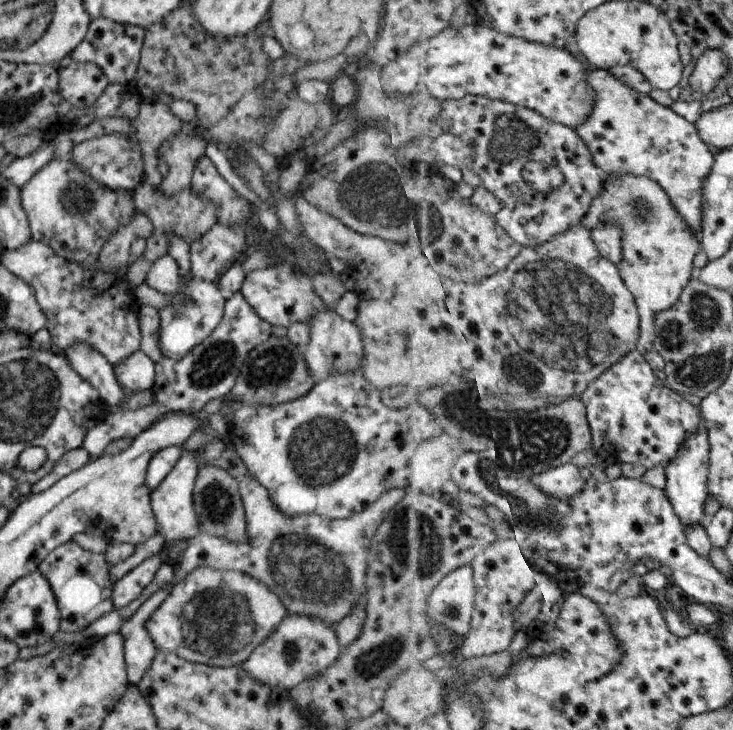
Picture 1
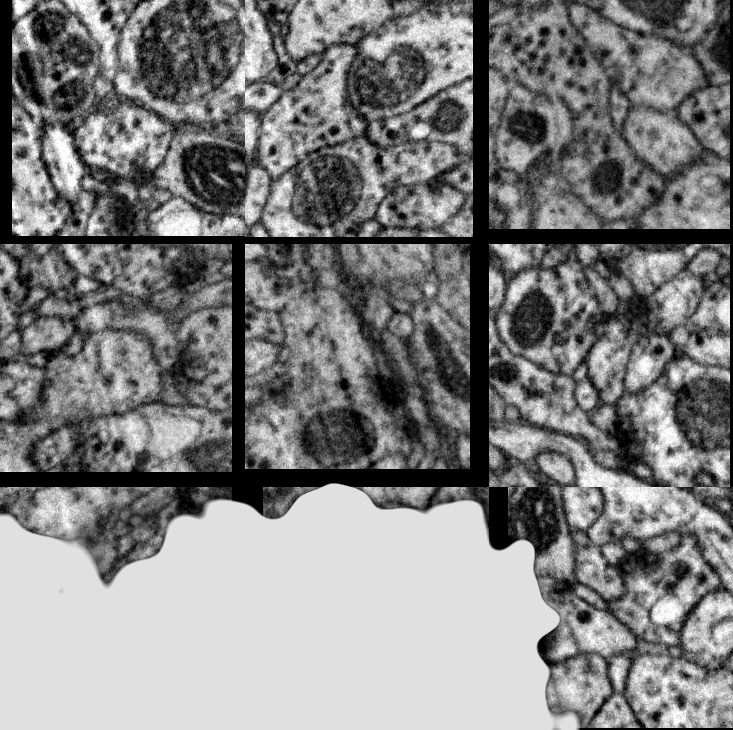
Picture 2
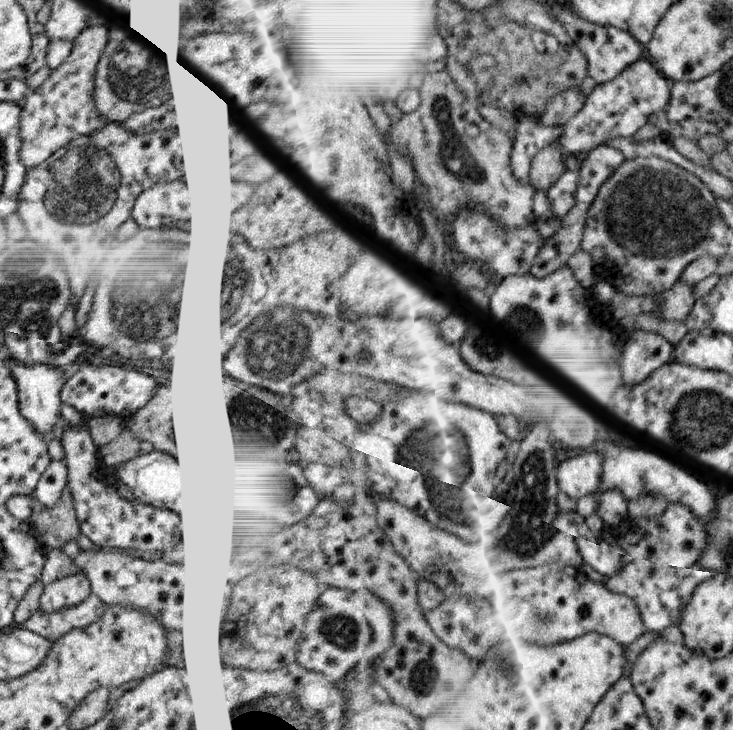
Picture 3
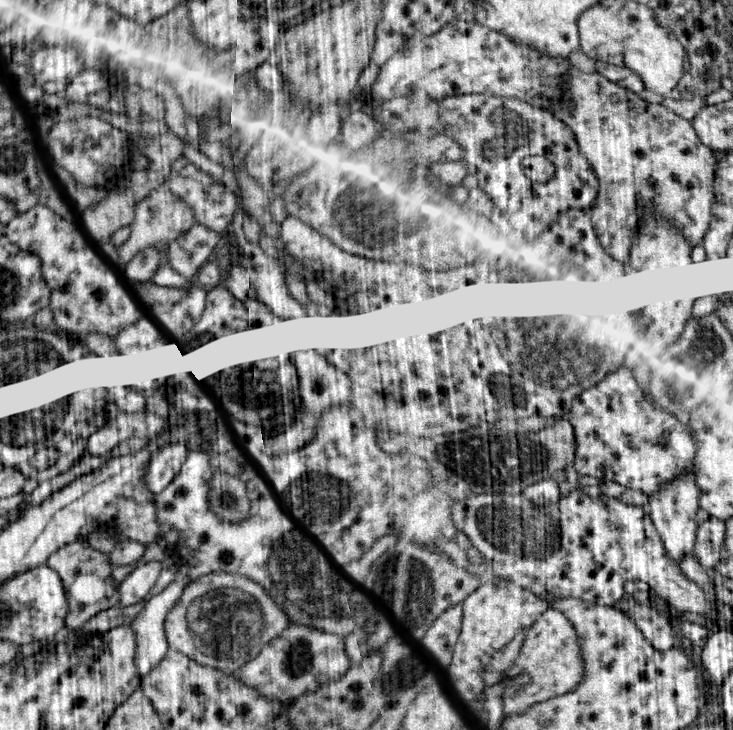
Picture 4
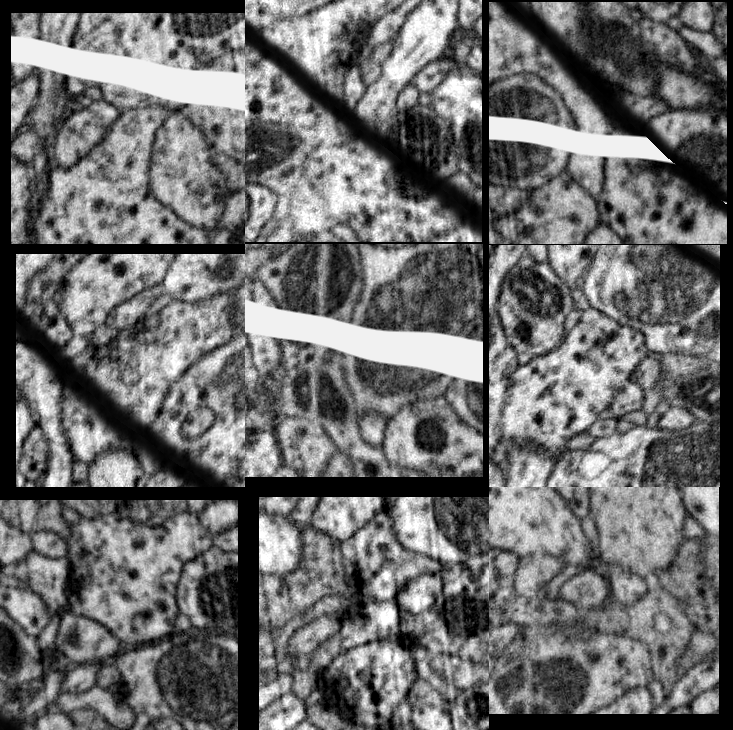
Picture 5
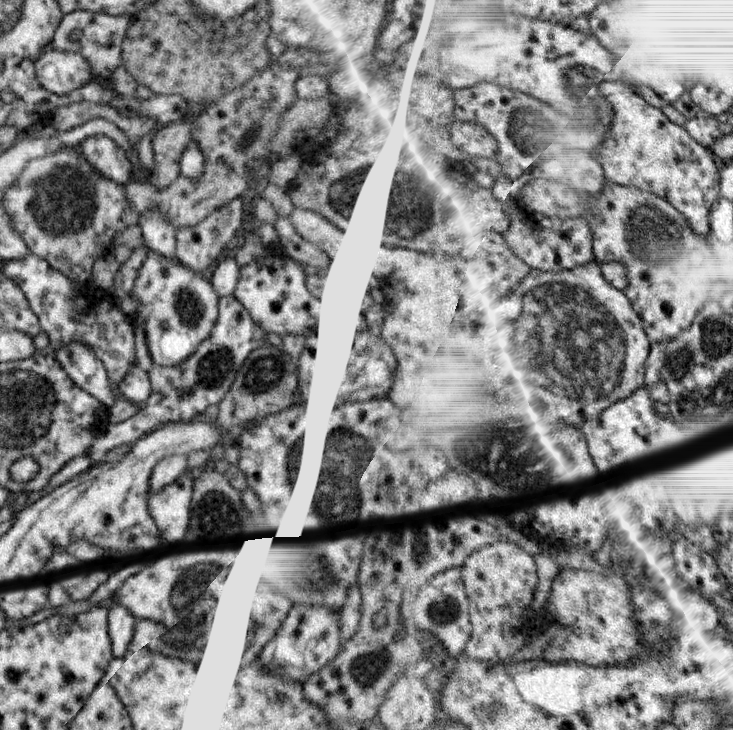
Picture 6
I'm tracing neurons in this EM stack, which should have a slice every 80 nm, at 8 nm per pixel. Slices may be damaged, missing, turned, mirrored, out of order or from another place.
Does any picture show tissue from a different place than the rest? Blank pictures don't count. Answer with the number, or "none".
none

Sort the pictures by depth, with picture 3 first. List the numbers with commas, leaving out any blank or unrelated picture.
3, 2, 6, 1, 4, 5

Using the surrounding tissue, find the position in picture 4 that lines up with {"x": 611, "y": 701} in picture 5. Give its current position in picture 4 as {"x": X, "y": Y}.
{"x": 320, "y": 228}

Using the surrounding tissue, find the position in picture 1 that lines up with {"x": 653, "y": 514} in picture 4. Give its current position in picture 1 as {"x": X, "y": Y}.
{"x": 670, "y": 498}

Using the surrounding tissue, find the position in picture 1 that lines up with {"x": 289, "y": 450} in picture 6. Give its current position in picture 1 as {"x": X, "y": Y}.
{"x": 285, "y": 438}

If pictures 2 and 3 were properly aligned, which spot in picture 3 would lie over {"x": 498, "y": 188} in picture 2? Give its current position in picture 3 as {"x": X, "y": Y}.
{"x": 298, "y": 692}

